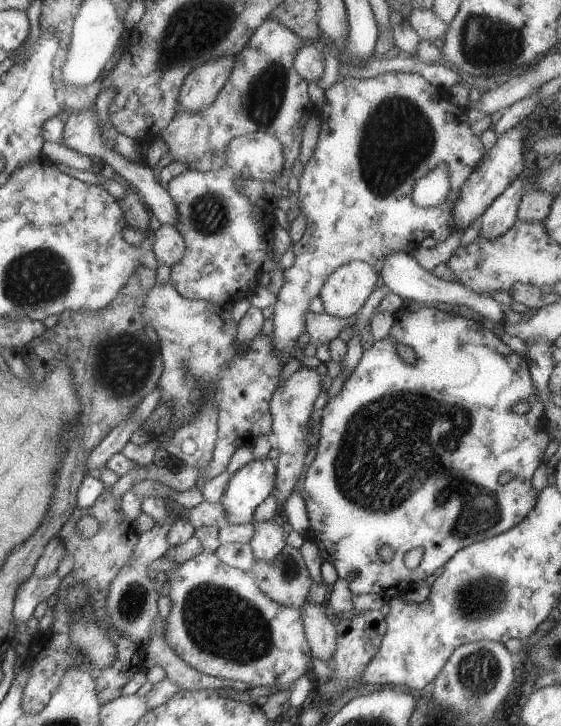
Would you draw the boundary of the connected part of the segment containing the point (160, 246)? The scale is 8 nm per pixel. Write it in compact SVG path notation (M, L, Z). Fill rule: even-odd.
M162 225L154 234L154 245L150 247L160 268L171 268L185 257L186 245L182 233L173 226Z

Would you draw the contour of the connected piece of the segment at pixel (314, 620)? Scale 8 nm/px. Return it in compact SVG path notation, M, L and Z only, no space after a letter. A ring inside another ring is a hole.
M304 603L301 606L305 637L311 654L320 660L330 661L333 657L338 636L335 625L328 614L328 606L320 603Z

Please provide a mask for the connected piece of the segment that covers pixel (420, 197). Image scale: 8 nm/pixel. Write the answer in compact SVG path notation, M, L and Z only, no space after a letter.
M439 165L415 184L412 196L417 205L436 210L436 206L450 196L450 190L451 184L447 167Z

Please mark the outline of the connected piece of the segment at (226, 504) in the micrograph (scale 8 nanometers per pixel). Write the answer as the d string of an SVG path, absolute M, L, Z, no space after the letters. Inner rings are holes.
M267 456L254 459L234 474L219 503L224 507L230 525L243 525L253 520L254 511L275 488L277 460Z

